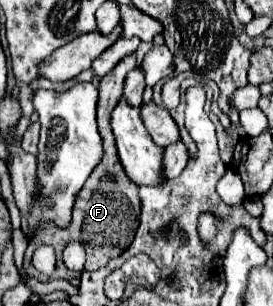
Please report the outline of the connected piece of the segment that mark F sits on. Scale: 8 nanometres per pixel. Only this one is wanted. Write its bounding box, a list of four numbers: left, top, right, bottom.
[24,53,140,279]

